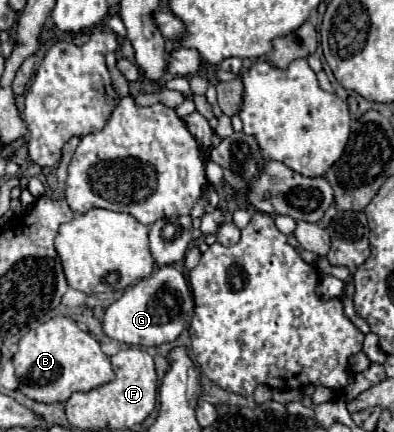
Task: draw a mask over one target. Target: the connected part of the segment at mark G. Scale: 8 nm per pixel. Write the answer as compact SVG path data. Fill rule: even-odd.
M161 265L159 271L125 289L121 299L107 307L103 329L111 339L117 339L121 343L137 347L155 347L163 343L173 343L189 327L193 315L195 299L189 281L173 265Z

